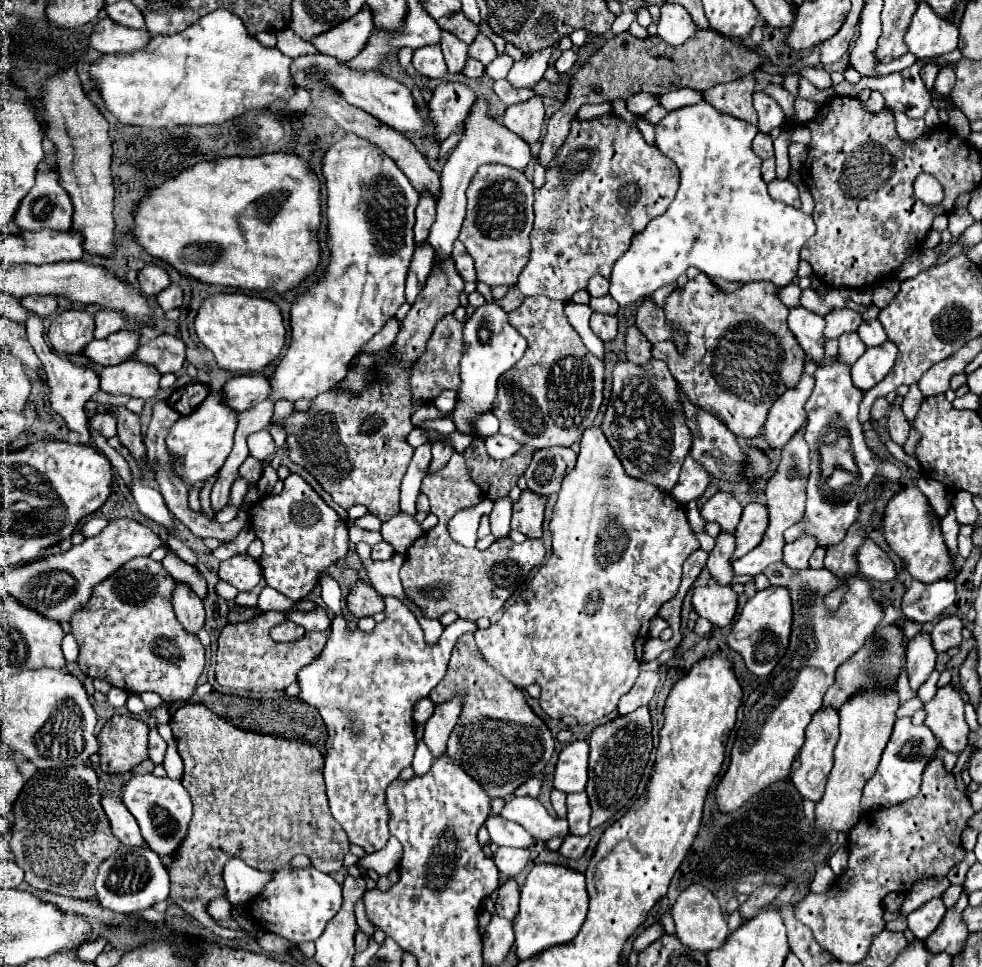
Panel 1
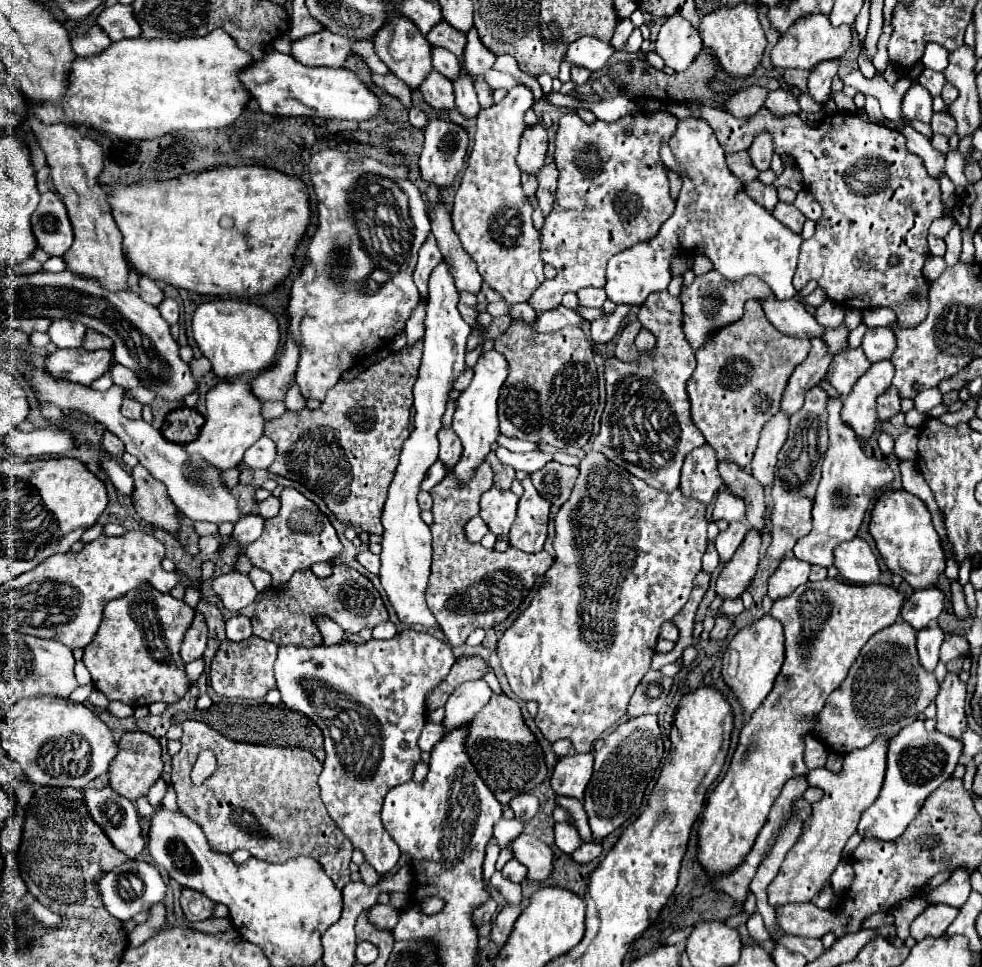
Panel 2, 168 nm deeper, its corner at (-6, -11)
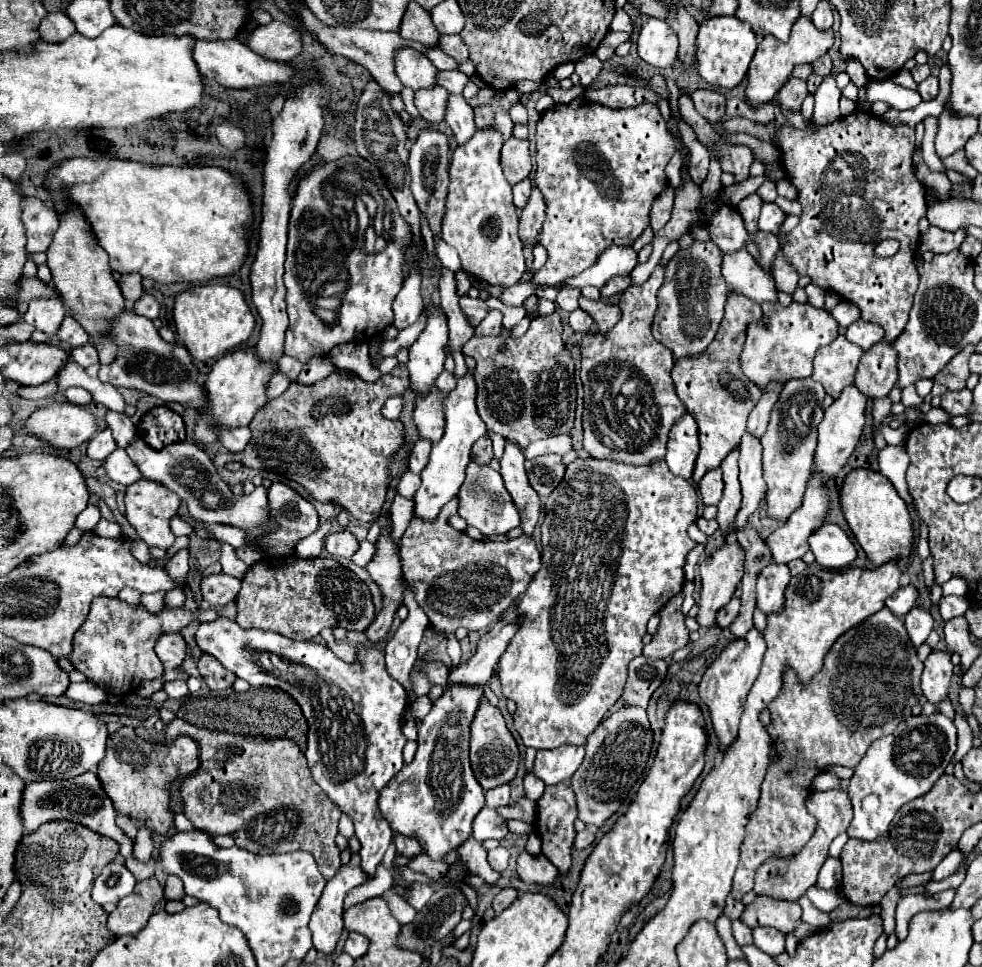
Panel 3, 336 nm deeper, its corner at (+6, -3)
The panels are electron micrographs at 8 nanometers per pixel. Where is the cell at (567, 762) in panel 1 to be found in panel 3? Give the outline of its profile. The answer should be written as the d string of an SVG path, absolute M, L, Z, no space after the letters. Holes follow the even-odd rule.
M562 745L556 749L546 749L536 753L532 773L540 777L546 785L556 785L570 781L574 771L580 767L584 759L584 747Z

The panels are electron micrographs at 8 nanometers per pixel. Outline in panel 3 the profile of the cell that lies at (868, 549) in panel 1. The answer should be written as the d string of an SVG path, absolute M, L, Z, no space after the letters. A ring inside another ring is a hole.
M822 525L822 529L816 529L810 535L808 545L816 555L816 563L830 571L844 569L856 559L854 543L838 525Z

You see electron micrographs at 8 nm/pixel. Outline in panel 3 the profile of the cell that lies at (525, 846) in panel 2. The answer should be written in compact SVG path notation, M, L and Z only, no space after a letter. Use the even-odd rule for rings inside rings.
M522 851L518 857L518 877L528 885L552 885L558 877L558 869L544 855L530 855Z

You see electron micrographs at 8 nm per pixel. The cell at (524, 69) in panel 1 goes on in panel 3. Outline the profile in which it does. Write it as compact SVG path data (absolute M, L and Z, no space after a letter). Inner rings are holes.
M494 129L476 131L476 135L452 155L450 193L442 223L444 241L456 247L462 271L488 285L512 287L526 271L522 243L518 239L518 215L512 203L512 187L500 167L502 135Z

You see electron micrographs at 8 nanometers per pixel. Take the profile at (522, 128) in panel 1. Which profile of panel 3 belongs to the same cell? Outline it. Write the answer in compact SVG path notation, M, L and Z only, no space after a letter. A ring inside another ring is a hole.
M516 137L508 139L506 145L502 145L500 153L500 165L504 171L504 177L510 185L516 185L518 181L526 179L532 171L528 141L520 141Z

